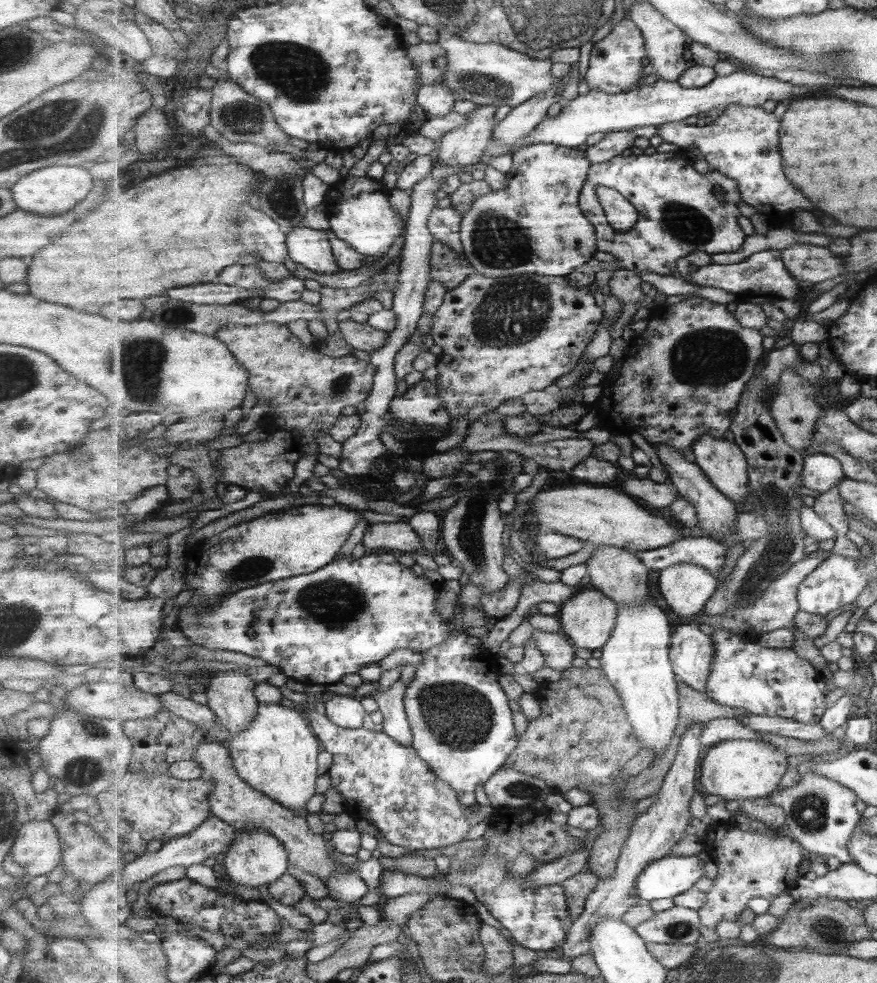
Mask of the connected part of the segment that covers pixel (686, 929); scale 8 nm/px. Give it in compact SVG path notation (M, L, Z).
M673 905L634 929L647 942L695 944L701 938L699 911Z

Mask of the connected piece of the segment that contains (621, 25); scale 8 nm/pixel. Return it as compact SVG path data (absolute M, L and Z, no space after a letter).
M625 16L616 22L612 30L597 41L590 52L589 67L584 75L584 79L590 88L590 91L603 91L611 95L620 94L633 89L639 89L639 82L643 81L643 58L646 57L645 39L642 30L631 20Z

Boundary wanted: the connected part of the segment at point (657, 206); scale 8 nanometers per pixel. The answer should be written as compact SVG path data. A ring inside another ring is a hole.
M673 151L650 155L643 153L619 155L609 162L592 164L588 177L581 192L580 207L584 209L585 216L596 225L598 250L614 254L614 257L620 260L623 269L633 270L636 273L656 272L663 276L673 276L677 275L677 262L689 256L694 250L703 250L709 254L737 252L748 238L737 222L740 215L737 202L743 201L737 181L714 169L700 174L693 168L690 158L677 156ZM597 186L615 188L635 205L640 215L631 230L621 232L607 224L608 216L597 197ZM715 186L721 187L724 192L723 200L715 196Z

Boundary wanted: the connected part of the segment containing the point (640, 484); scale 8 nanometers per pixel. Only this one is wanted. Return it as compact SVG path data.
M625 476L621 482L623 491L631 496L641 498L655 509L671 506L677 500L678 490L671 483L660 483L648 476Z

